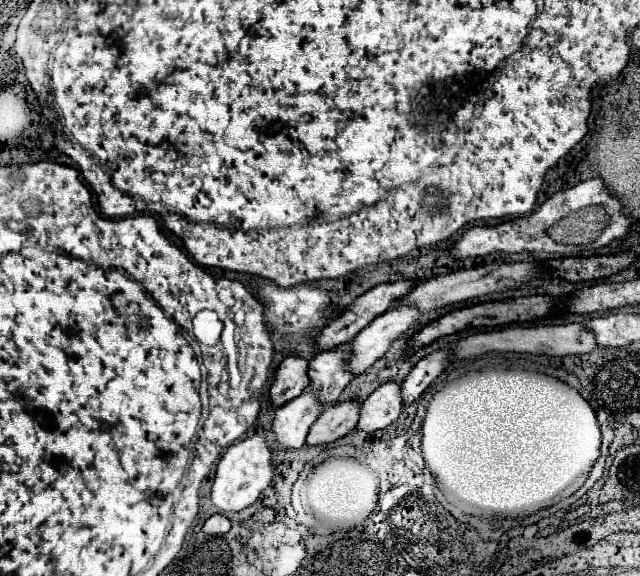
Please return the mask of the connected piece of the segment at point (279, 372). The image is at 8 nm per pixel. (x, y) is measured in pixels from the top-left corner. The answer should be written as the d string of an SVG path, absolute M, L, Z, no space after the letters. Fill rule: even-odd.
M284 358L274 372L274 380L270 386L270 404L274 408L280 408L288 400L300 396L310 384L306 372L308 362L304 358Z

